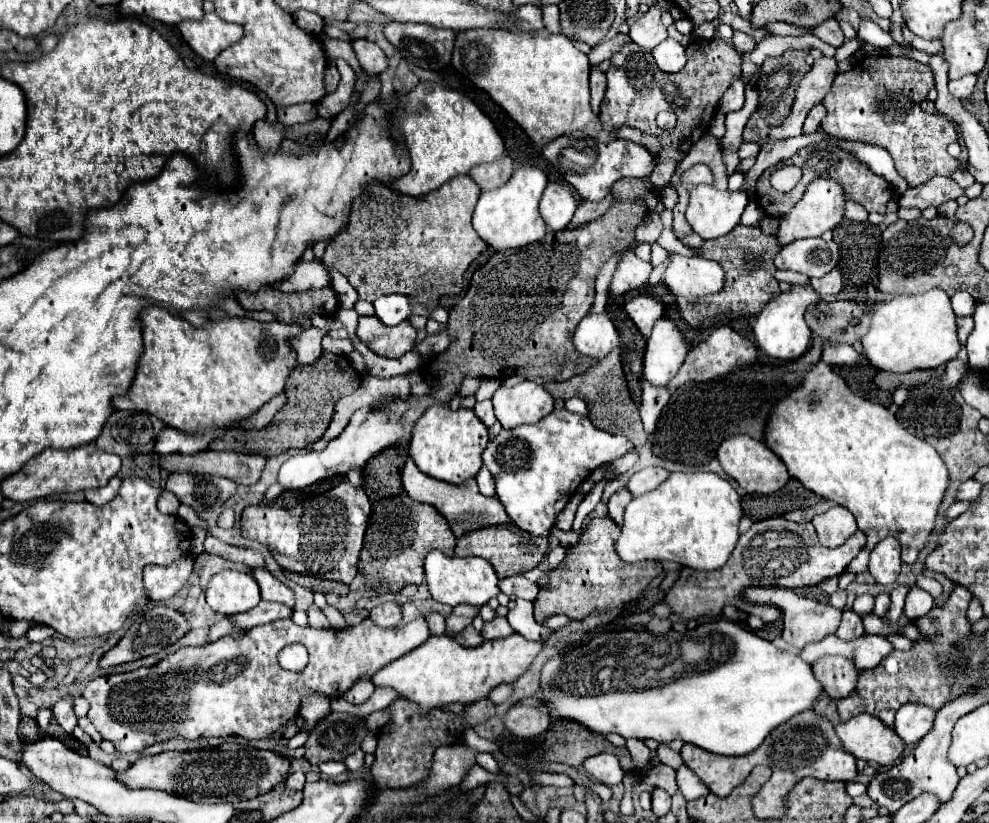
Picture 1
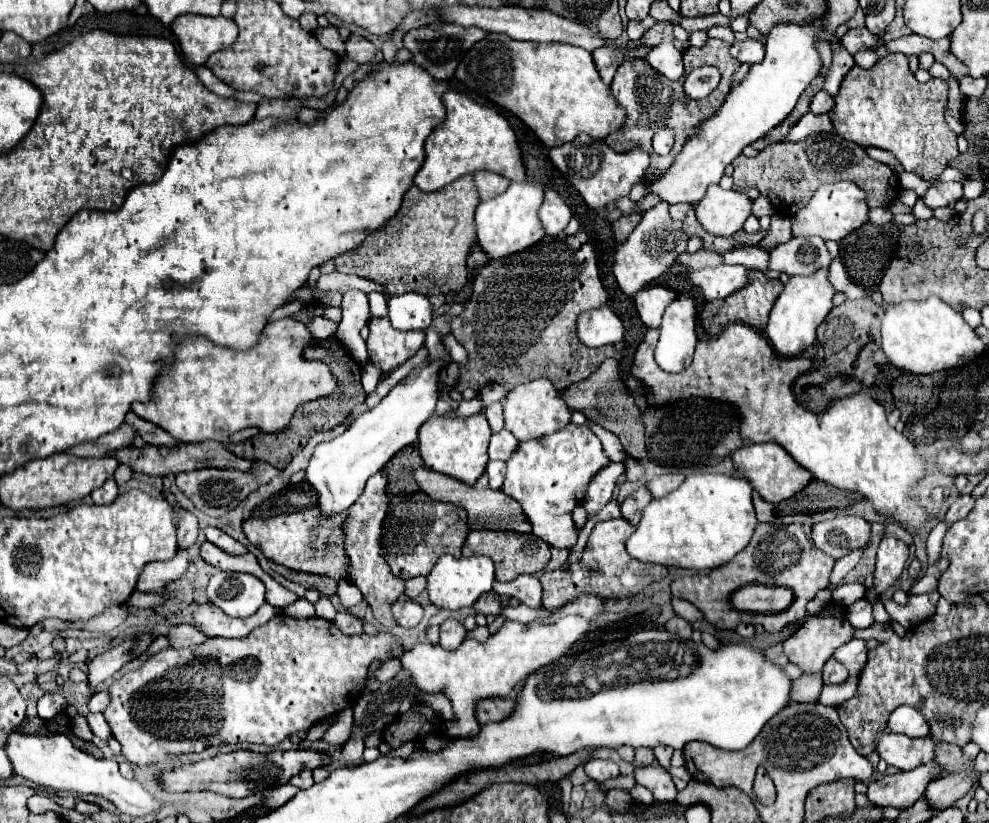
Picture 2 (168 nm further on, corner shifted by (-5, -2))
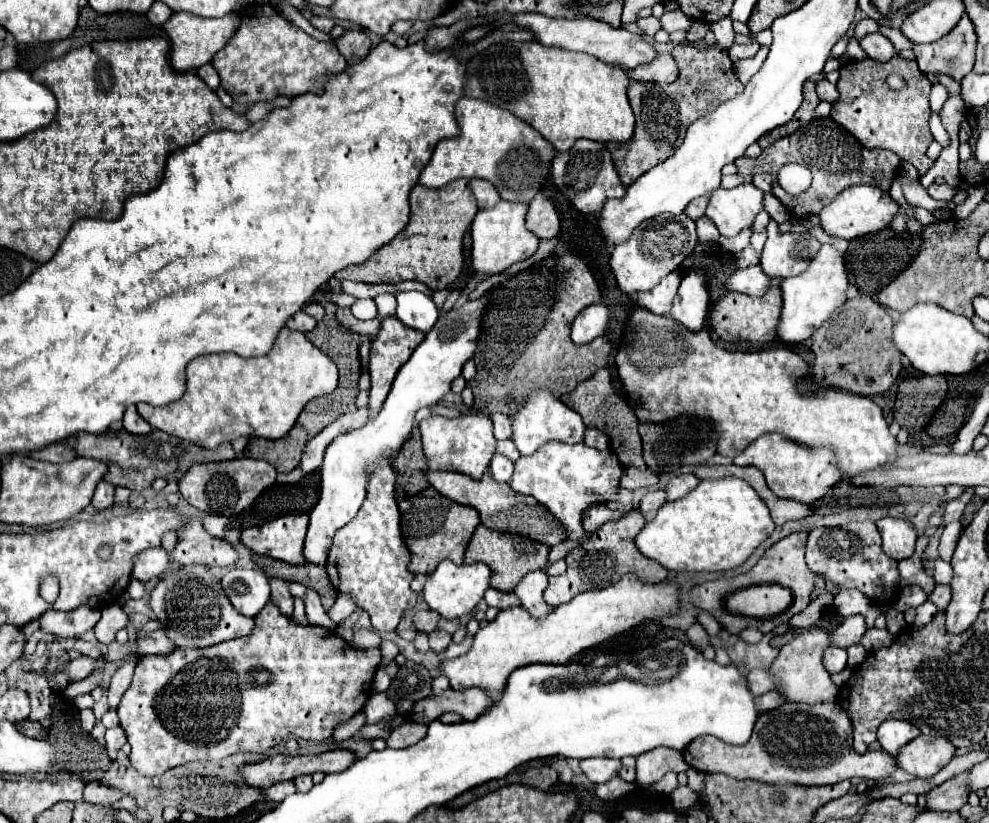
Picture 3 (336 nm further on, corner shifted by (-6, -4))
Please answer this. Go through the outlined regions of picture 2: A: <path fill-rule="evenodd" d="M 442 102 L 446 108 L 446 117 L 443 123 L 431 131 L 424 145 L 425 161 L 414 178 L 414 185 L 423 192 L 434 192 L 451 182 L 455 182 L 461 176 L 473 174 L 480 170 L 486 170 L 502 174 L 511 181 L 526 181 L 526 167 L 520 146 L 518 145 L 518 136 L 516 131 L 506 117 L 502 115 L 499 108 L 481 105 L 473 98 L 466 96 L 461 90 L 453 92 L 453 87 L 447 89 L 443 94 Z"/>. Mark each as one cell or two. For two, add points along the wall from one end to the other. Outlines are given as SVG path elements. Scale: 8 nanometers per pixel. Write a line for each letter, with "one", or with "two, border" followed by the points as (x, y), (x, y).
A: one

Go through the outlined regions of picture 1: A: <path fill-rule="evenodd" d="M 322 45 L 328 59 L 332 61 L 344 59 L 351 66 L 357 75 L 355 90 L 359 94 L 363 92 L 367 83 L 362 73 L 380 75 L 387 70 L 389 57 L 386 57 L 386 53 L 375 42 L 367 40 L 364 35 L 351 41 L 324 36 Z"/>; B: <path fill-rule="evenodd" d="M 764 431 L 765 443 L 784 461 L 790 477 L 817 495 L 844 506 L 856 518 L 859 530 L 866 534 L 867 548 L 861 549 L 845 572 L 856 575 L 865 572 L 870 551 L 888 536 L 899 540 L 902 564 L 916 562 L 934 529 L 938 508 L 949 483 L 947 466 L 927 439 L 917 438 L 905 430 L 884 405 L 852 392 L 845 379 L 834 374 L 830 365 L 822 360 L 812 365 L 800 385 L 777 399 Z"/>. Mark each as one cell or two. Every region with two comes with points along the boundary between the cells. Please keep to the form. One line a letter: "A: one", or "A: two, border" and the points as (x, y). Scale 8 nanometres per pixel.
A: two, border (351, 41), (351, 48), (363, 72)
B: one

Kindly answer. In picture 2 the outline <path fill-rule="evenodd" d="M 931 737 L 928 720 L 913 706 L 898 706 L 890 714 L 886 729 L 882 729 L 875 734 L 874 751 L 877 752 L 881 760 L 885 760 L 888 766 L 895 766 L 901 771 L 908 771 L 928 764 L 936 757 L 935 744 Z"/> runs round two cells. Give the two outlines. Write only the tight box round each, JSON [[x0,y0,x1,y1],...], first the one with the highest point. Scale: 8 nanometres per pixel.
[[886,706,931,738],[874,729,936,771]]

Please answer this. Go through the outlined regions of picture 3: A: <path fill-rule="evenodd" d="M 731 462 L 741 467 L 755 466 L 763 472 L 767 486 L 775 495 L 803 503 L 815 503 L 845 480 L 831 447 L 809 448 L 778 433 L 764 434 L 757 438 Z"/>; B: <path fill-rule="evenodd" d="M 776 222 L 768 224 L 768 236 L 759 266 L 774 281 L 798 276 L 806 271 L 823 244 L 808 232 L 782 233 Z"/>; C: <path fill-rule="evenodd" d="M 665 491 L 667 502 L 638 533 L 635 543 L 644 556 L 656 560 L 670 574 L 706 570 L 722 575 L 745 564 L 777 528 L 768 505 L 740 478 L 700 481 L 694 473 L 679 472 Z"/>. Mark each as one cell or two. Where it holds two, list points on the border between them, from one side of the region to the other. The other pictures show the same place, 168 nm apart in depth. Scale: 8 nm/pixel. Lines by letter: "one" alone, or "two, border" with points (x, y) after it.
A: one
B: one
C: two, border (700, 482), (678, 499), (667, 501)

